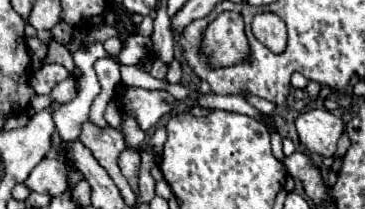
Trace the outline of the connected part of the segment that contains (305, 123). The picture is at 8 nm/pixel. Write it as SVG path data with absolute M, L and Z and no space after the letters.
M307 110L295 118L297 134L301 144L309 152L321 156L333 156L337 150L337 140L345 130L341 118L333 116L329 110Z

